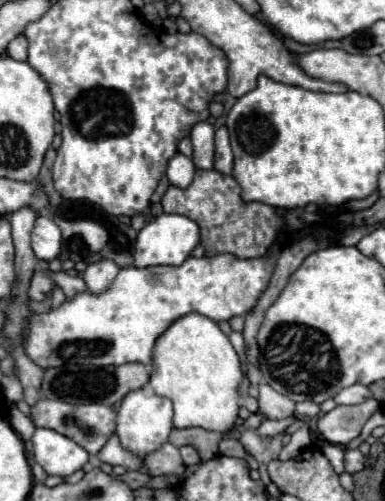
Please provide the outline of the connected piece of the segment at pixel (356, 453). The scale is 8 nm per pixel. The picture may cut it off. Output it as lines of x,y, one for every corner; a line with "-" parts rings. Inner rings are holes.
347,449
345,451
345,471
347,473
357,473
365,467
365,455
359,449

